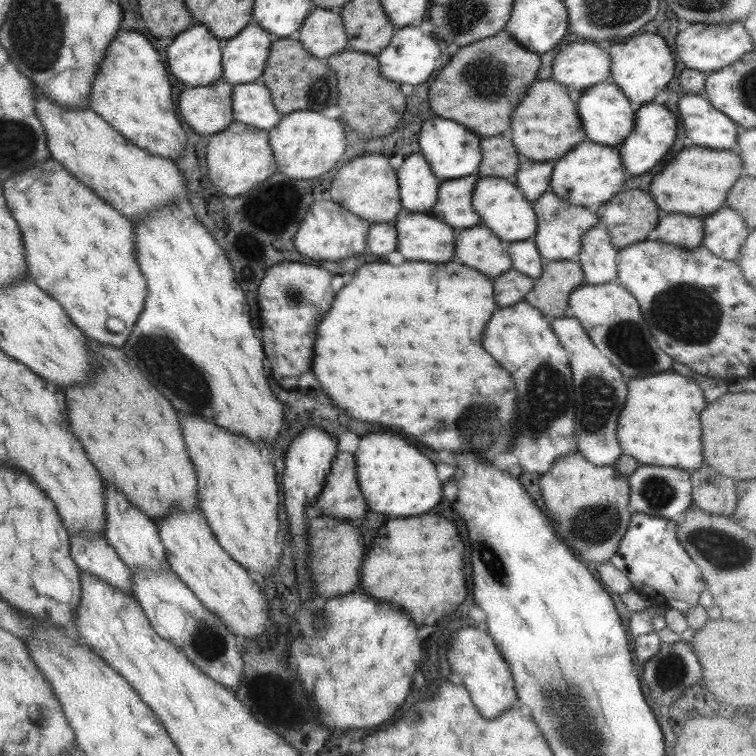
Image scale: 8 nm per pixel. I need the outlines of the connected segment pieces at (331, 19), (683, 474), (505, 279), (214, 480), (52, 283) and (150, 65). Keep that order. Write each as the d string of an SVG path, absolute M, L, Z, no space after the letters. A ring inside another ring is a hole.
M313 7L305 15L295 38L303 50L324 61L347 46L344 28L337 12Z
M638 465L628 476L629 509L657 515L670 520L679 519L692 504L690 472L678 468Z
M511 268L491 280L493 280L493 300L499 308L521 301L525 294L533 289L534 283L534 279Z
M181 414L179 416L179 426L181 426L181 436L189 454L189 460L195 470L197 478L197 500L199 508L205 516L207 524L211 529L212 536L235 562L238 562L247 572L258 572L259 574L271 576L275 572L278 558L281 554L281 545L277 539L277 482L275 482L275 471L273 465L264 456L262 446L257 446L249 442L247 438L232 432L227 432L211 422L207 422L201 416L195 414Z
M49 158L37 162L29 170L29 176L21 174L7 178L1 182L1 188L5 205L20 230L27 276L62 306L70 321L87 338L93 338L101 344L123 344L135 318L143 310L147 288L134 257L132 222ZM110 316L123 320L125 330L121 332L121 340L117 340L117 336L103 326L103 322Z
M118 30L105 47L90 82L88 108L137 149L171 160L184 152L187 138L175 118L166 65L161 64L157 53L142 32Z

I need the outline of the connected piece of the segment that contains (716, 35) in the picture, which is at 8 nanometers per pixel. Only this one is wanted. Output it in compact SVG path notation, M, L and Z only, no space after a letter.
M741 22L731 24L691 24L681 30L675 38L675 54L684 64L684 68L710 73L735 62L751 50L751 40L747 38Z

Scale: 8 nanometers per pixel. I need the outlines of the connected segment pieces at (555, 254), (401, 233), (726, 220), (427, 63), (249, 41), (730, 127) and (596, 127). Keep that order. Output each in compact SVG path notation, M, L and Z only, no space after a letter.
M551 190L541 193L533 202L536 229L533 241L539 256L544 261L578 262L577 253L580 249L580 238L589 227L600 224L597 215L591 215L585 207L569 205L557 198Z
M426 213L397 214L392 222L396 232L396 250L403 260L415 262L452 262L453 239L457 230L429 218Z
M721 207L702 219L700 246L717 258L735 261L749 231L741 216L729 207Z
M409 25L395 29L389 44L377 55L378 71L385 80L397 84L421 84L433 70L433 62L439 56L439 48L430 35L423 35L418 28L409 28Z
M249 22L233 38L223 41L221 45L221 79L231 85L259 81L272 41L273 37L254 22Z
M685 94L677 100L681 130L695 144L710 150L735 148L736 124L715 110L702 94Z
M607 80L589 86L575 101L577 114L585 133L585 139L600 146L618 148L619 144L627 138L626 134L633 128L634 110L625 95Z

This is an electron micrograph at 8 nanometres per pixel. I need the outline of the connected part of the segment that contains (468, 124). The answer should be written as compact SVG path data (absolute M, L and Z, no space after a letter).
M505 31L461 46L429 86L429 106L435 117L452 120L477 136L493 137L509 128L509 114L521 102L525 88L535 80L540 60L519 46Z

